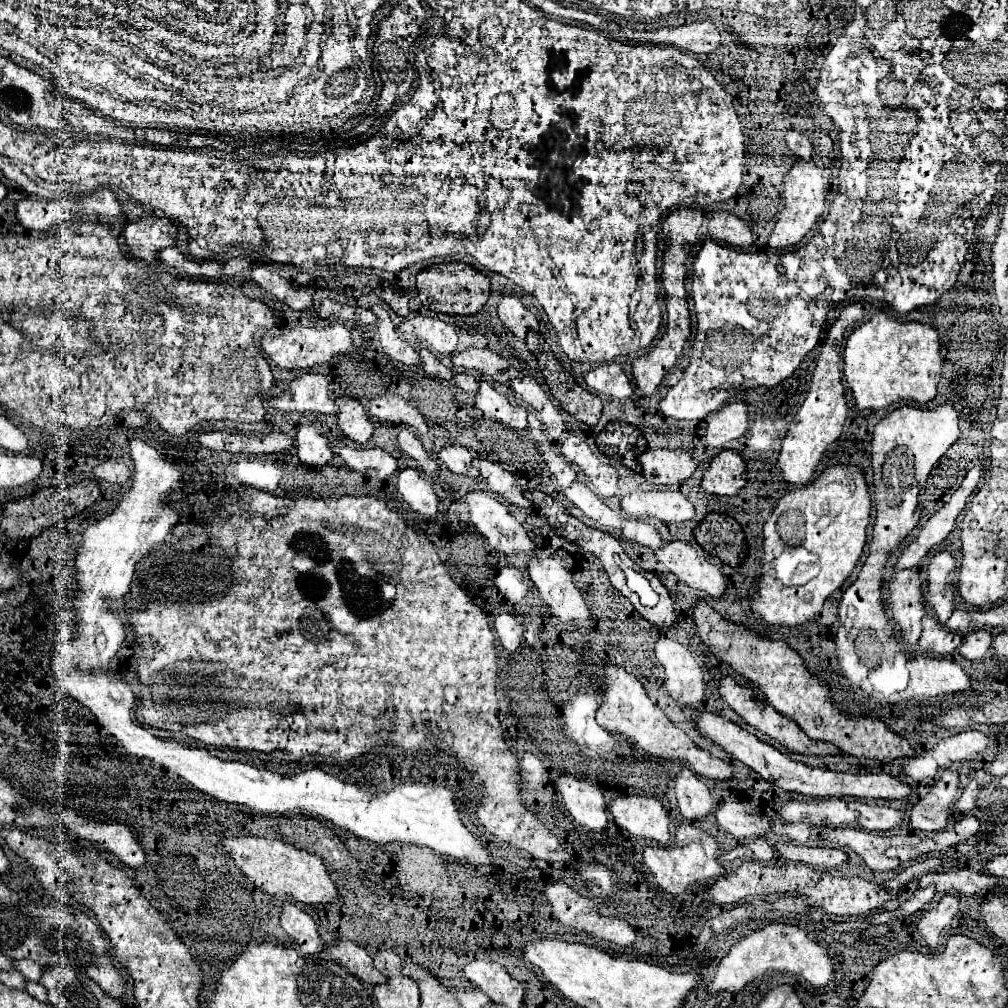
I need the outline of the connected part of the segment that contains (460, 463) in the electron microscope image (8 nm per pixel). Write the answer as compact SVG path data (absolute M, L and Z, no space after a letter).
M447 444L439 450L439 460L457 474L465 474L465 476L477 476L477 470L471 466L471 452L467 448L449 448L453 444Z

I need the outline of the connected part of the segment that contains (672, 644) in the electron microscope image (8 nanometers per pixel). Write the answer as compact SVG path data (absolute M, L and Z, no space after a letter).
M661 636L655 642L655 654L667 672L669 696L681 704L699 704L705 682L693 654L683 644L667 636Z

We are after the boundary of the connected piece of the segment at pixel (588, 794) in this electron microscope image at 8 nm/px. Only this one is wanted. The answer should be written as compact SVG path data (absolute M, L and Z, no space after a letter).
M561 776L557 780L557 788L563 796L565 808L575 818L575 822L595 832L603 832L607 828L607 804L597 784L589 784L573 776Z

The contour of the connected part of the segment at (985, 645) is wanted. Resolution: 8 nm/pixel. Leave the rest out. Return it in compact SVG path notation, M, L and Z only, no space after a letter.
M975 630L959 646L959 654L967 660L979 660L981 656L985 656L991 642L993 642L993 634L989 630Z

